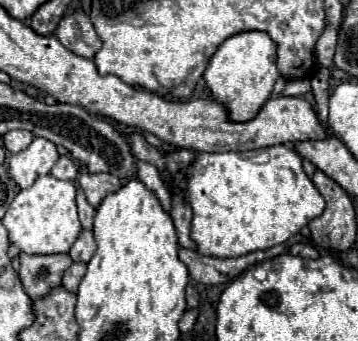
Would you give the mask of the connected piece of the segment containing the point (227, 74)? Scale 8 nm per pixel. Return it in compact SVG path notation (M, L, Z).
M245 30L229 36L217 52L211 56L209 66L205 70L207 88L213 92L213 100L227 106L231 120L245 122L251 120L259 108L269 98L275 80L279 78L277 70L277 46L267 32L261 30Z

